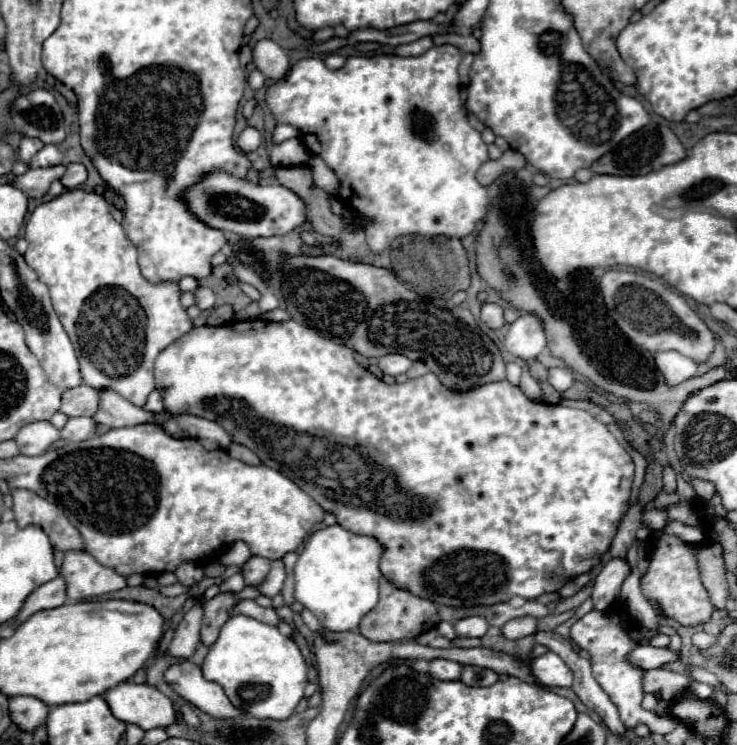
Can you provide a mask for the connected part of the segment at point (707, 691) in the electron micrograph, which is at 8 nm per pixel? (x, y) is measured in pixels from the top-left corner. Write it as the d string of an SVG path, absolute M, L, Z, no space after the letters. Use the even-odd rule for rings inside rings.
M691 682L691 686L689 686L689 692L691 692L691 696L695 696L695 698L701 698L701 700L707 700L709 696L711 696L711 692L713 692L713 688L711 686L707 686L707 684L701 684L701 682Z

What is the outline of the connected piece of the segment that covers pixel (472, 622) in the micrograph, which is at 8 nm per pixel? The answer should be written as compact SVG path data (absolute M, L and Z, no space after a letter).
M469 616L455 624L455 632L459 638L481 638L487 632L489 624L481 616Z

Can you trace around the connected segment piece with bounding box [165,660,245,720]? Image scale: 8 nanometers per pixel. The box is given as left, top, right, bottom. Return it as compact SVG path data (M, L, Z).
M189 660L173 663L165 672L165 681L181 698L217 720L245 716L243 710L229 702L225 690L217 682L205 680L201 668Z

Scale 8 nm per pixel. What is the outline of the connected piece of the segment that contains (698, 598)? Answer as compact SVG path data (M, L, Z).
M657 536L651 540L651 566L649 572L641 578L641 590L647 598L653 598L661 604L663 612L669 618L675 618L677 622L685 626L695 626L701 622L707 622L713 612L713 604L709 602L707 590L701 584L697 560L695 560L695 546L685 544L683 540L675 536Z

